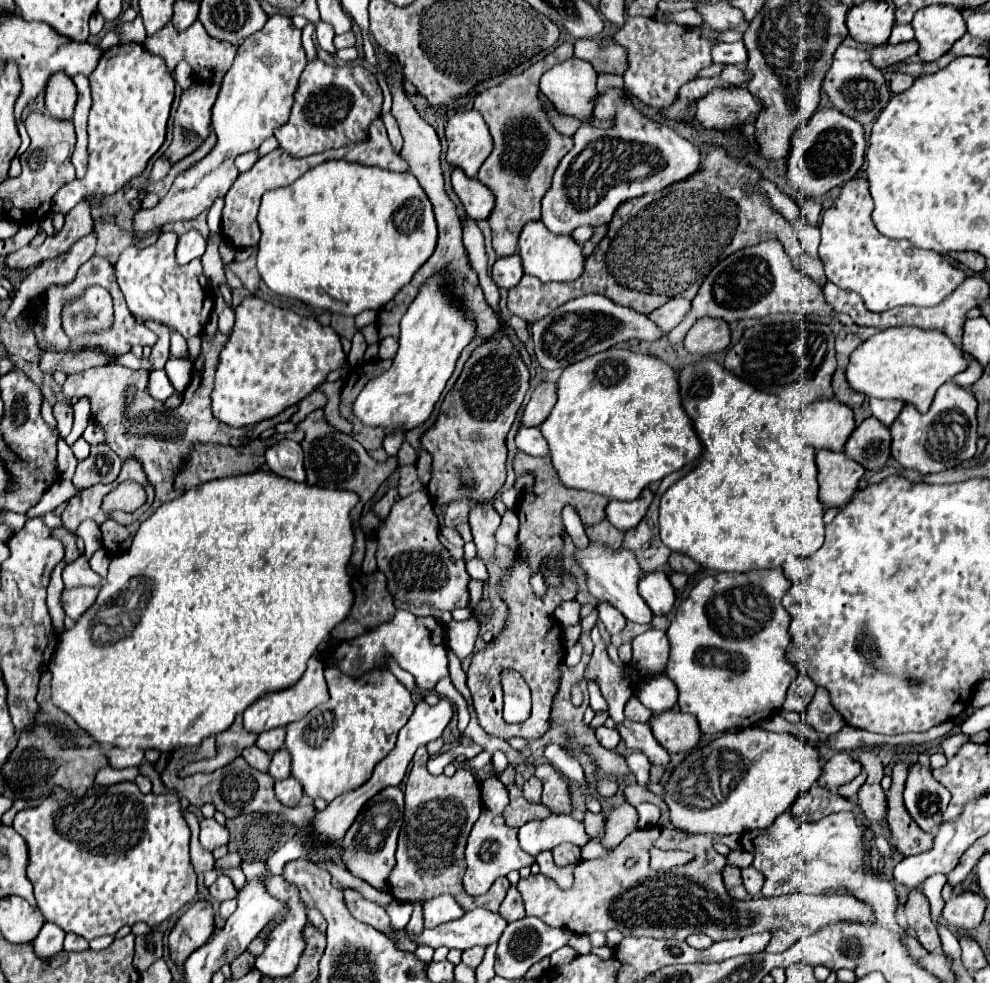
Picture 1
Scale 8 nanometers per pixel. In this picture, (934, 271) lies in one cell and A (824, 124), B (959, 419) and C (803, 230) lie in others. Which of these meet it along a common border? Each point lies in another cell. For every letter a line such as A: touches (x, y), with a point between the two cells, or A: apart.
A: touches (846, 182)
B: apart
C: touches (819, 241)

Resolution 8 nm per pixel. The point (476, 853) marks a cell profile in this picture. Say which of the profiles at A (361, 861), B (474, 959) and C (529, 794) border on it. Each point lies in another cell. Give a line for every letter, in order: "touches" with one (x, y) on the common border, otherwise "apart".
A: apart
B: apart
C: apart

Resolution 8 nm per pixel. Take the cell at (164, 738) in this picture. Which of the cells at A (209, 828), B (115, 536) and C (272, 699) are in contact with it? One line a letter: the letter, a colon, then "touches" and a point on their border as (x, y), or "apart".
A: apart
B: touches (129, 545)
C: touches (281, 689)

